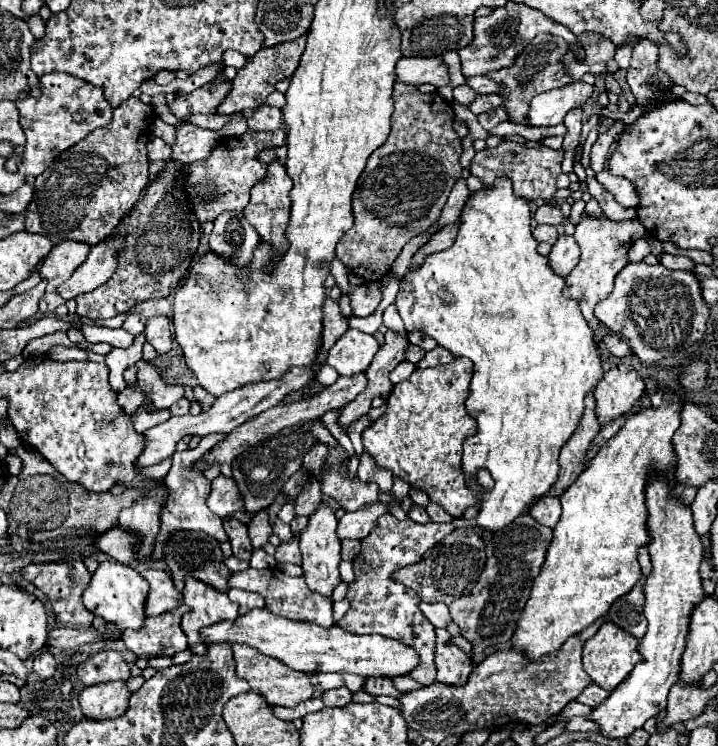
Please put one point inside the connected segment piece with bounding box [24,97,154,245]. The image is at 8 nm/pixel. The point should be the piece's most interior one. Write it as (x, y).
(84, 203)

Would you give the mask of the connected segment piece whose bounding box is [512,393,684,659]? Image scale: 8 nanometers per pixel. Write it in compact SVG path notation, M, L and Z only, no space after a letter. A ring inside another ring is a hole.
M672 393L664 399L662 407L646 407L624 417L624 425L620 431L602 445L592 463L582 471L582 475L564 491L562 501L562 517L554 529L552 543L546 553L546 561L538 579L534 581L530 599L522 609L522 617L518 621L518 629L512 637L512 647L522 649L528 659L540 659L556 651L568 637L584 631L596 619L604 617L610 605L620 597L632 591L632 587L642 577L638 565L638 549L650 543L650 535L646 533L646 485L650 477L662 477L670 487L674 481L674 467L678 457L674 455L672 435L680 427L680 411L682 397Z

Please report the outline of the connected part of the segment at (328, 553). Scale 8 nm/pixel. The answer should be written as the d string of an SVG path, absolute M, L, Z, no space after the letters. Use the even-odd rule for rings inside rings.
M320 505L308 521L308 527L302 531L300 535L300 551L302 551L302 569L304 569L304 579L310 587L310 591L320 593L324 597L332 597L334 587L338 587L340 573L338 573L338 565L340 565L340 539L336 535L336 517L334 511L328 505Z

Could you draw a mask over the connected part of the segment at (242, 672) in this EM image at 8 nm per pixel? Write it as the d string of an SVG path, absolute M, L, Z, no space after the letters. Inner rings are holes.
M234 645L234 661L236 661L236 673L250 683L250 689L258 691L270 705L280 707L296 707L298 703L310 699L314 695L314 685L310 683L310 677L306 673L298 673L284 663L280 663L274 657L262 655L250 645Z

